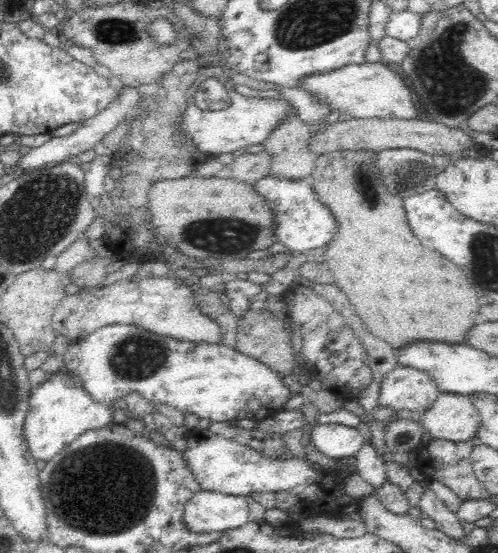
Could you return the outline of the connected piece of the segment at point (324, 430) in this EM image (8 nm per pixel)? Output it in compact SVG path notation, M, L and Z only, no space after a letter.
M316 423L310 441L317 451L335 460L355 456L364 444L363 435L356 428L336 423Z

